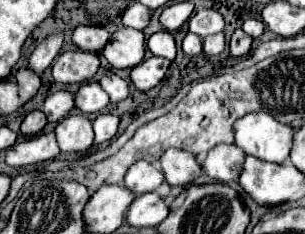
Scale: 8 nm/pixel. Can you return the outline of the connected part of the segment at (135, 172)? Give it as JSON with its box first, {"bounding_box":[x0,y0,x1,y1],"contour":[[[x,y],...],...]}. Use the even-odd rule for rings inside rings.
{"bounding_box":[125,161,165,195],"contour":[[[149,161],[133,163],[125,175],[125,187],[137,195],[155,191],[163,181],[165,181],[165,175],[161,173],[159,165],[149,163]]]}

